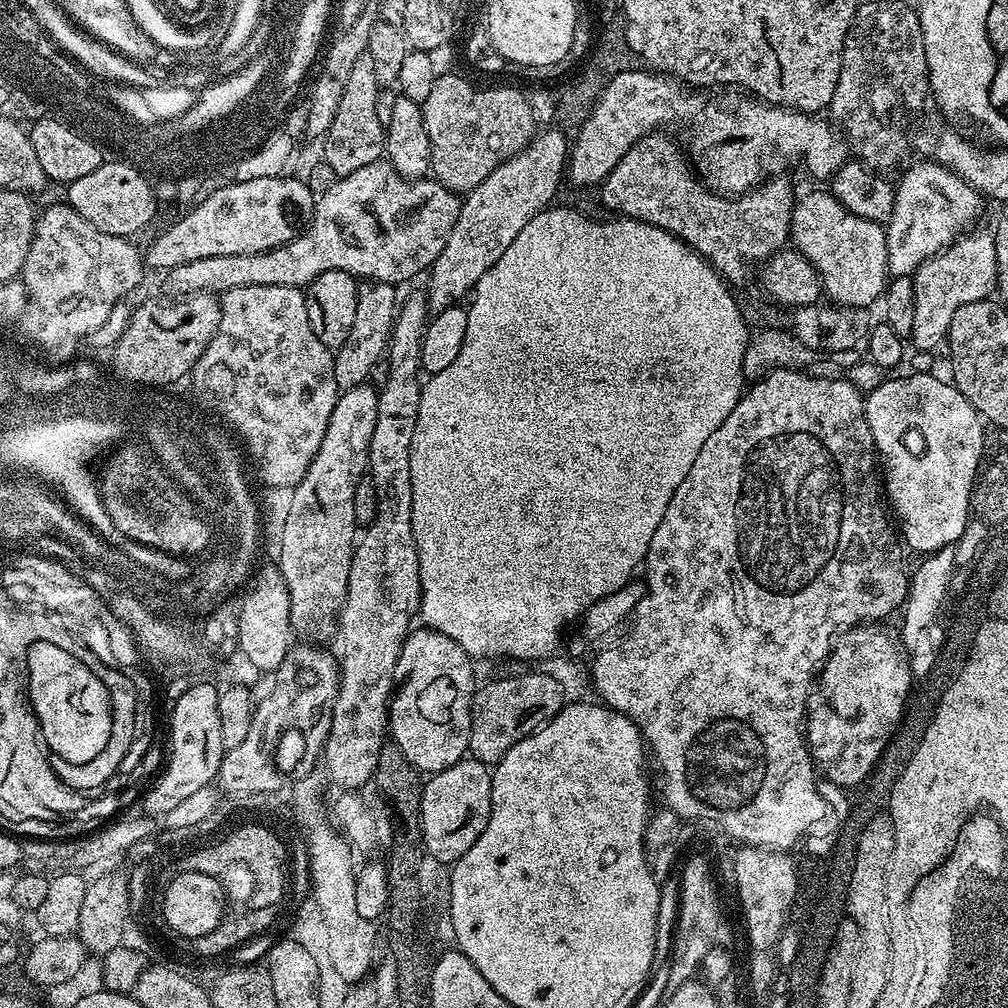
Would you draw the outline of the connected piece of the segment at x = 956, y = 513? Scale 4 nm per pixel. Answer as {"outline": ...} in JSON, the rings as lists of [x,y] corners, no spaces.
{"outline":[[[916,372],[913,376],[884,380],[865,397],[864,415],[877,453],[882,457],[882,470],[884,468],[886,472],[885,493],[892,500],[897,516],[895,519],[905,545],[919,554],[940,551],[963,534],[968,524],[971,494],[980,472],[980,458],[984,452],[985,421],[980,416],[972,416],[974,408],[970,402],[964,404],[964,400],[956,396],[956,385],[944,380]]]}

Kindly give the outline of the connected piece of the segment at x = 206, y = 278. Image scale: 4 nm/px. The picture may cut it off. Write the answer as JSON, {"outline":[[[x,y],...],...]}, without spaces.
{"outline":[[[381,158],[369,165],[363,166],[360,170],[354,170],[354,174],[349,176],[341,176],[336,183],[330,186],[328,190],[318,196],[316,208],[312,211],[312,220],[308,227],[295,236],[289,244],[283,244],[277,248],[271,248],[265,252],[258,254],[218,254],[218,258],[198,258],[198,262],[186,262],[182,266],[174,266],[167,269],[169,293],[172,294],[191,294],[194,292],[211,292],[213,294],[223,294],[241,288],[242,286],[290,286],[301,290],[307,289],[308,285],[315,282],[322,274],[326,274],[330,270],[342,270],[346,274],[355,276],[360,280],[377,280],[378,282],[386,282],[397,286],[403,285],[403,280],[408,280],[416,271],[421,274],[427,273],[433,262],[438,258],[438,254],[442,254],[442,246],[446,246],[446,238],[450,238],[450,230],[454,230],[454,222],[458,222],[458,214],[460,213],[461,197],[450,189],[442,186],[434,178],[425,178],[423,180],[408,180],[404,176],[398,174],[398,170],[394,170],[394,166],[389,164],[387,159]]]}

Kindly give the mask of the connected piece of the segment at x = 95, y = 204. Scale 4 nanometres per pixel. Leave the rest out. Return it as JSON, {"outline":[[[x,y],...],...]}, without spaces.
{"outline":[[[122,161],[103,162],[90,174],[83,175],[82,178],[78,178],[77,181],[67,185],[68,196],[66,196],[66,203],[75,212],[82,214],[82,218],[86,218],[86,222],[90,222],[90,226],[102,230],[102,234],[132,238],[135,237],[135,232],[142,231],[156,216],[156,206],[158,207],[156,190],[153,181],[150,182],[147,179],[151,180],[134,165],[124,164]]]}

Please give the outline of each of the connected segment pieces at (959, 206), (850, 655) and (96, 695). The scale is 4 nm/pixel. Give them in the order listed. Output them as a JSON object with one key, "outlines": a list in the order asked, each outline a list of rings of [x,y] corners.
{"outlines":[[[[924,158],[919,162],[921,164],[916,164],[913,168],[903,169],[904,177],[901,178],[900,184],[898,180],[895,185],[894,206],[884,229],[888,270],[892,276],[911,276],[917,266],[929,256],[937,256],[942,249],[950,247],[961,234],[969,231],[977,223],[976,215],[983,210],[984,204],[986,205],[985,197],[958,174],[943,168],[931,158]]],[[[857,626],[849,628],[835,637],[832,645],[832,651],[828,654],[828,659],[824,661],[819,673],[818,679],[814,684],[814,691],[808,698],[808,711],[806,713],[806,739],[808,741],[808,753],[814,758],[819,758],[820,764],[824,767],[837,770],[838,774],[846,776],[844,780],[845,787],[855,789],[864,781],[867,781],[871,775],[873,768],[880,760],[880,756],[887,750],[888,743],[892,740],[896,733],[896,729],[900,726],[904,717],[906,705],[910,699],[910,693],[914,688],[912,679],[912,667],[908,661],[908,652],[904,649],[904,641],[899,635],[896,636],[886,629],[880,628],[884,626]]],[[[34,642],[28,649],[27,659],[28,699],[32,702],[47,751],[68,764],[85,764],[90,762],[90,758],[98,758],[98,754],[102,754],[102,746],[106,746],[106,738],[110,738],[112,702],[108,688],[102,686],[99,678],[86,666],[82,666],[74,654],[66,654],[66,650],[54,646],[54,642]]]]}

